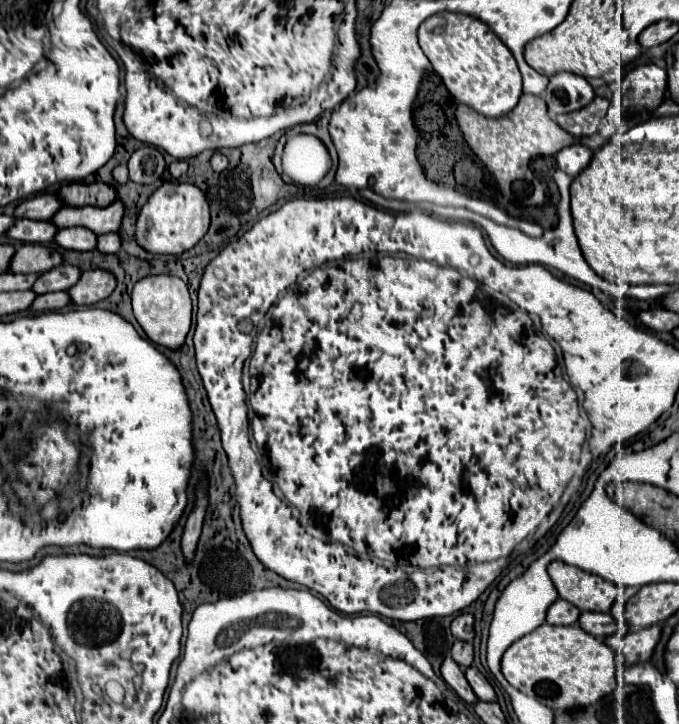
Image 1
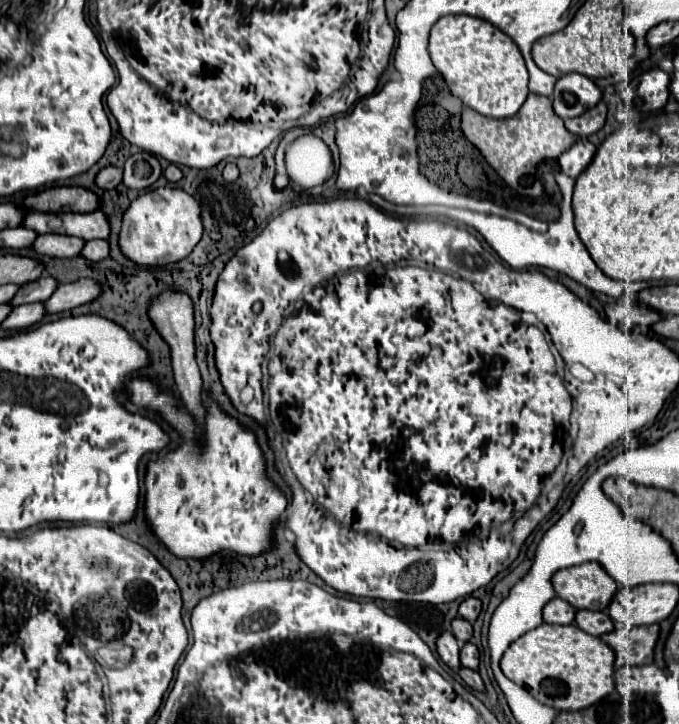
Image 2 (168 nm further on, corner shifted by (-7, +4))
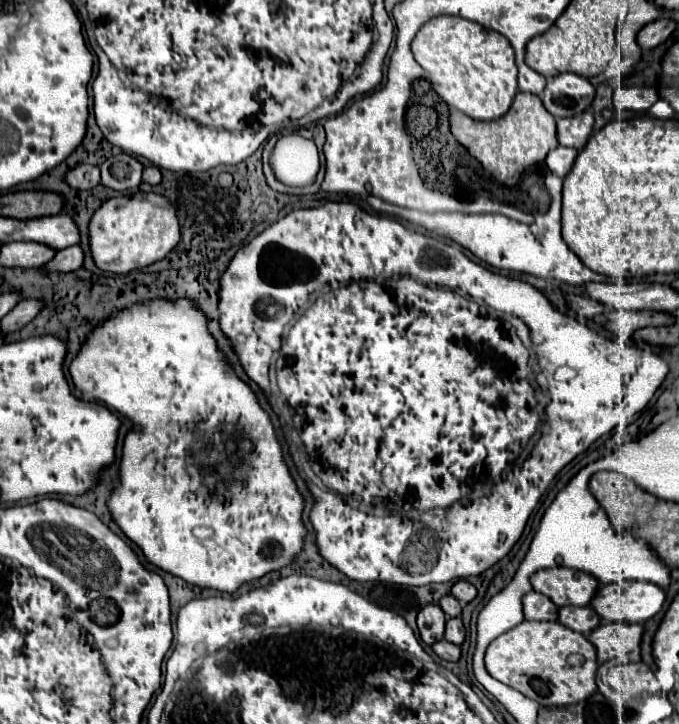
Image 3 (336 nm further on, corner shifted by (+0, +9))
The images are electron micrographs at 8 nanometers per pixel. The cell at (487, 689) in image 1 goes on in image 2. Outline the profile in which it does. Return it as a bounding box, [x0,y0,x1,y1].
[459,642,479,670]

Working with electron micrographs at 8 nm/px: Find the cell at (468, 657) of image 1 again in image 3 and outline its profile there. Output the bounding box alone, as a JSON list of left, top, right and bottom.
[440,595,462,617]

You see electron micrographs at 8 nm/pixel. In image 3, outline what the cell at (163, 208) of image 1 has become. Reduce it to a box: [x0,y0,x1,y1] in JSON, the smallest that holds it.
[90,193,180,273]

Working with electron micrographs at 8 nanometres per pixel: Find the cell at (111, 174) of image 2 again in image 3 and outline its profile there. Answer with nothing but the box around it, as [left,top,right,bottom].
[66,165,100,189]

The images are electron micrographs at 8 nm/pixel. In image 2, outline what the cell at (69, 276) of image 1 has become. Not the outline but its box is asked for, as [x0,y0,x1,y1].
[9,276,57,308]

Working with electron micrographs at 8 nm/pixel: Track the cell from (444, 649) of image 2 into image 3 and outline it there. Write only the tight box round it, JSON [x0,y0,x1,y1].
[418,605,446,647]

